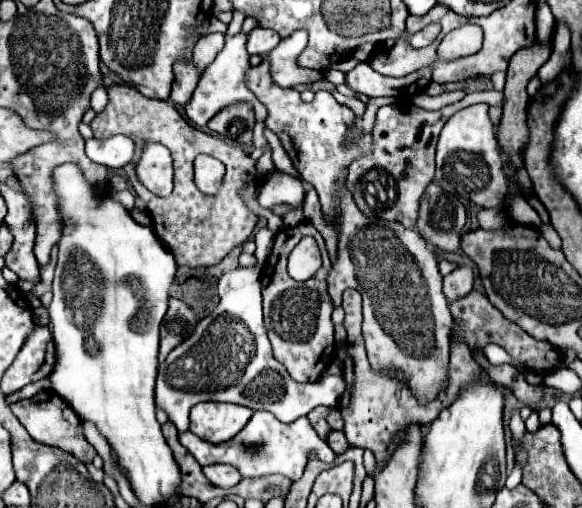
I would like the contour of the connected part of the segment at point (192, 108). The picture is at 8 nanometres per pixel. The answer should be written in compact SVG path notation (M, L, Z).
M236 33L236 35L226 35L226 45L224 49L216 55L216 59L208 65L208 69L202 73L200 81L198 81L198 87L190 99L190 103L186 105L186 115L188 119L198 125L198 127L204 127L212 117L214 113L218 113L222 107L226 105L232 105L236 101L250 101L254 105L254 111L256 111L256 117L258 121L264 121L268 111L266 107L254 97L254 93L246 87L246 71L250 69L250 55L246 51L246 39L248 35L246 33Z

